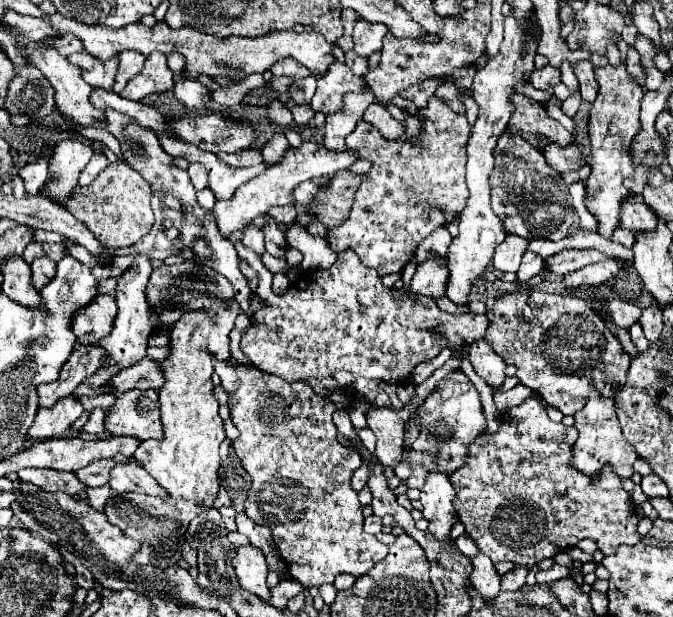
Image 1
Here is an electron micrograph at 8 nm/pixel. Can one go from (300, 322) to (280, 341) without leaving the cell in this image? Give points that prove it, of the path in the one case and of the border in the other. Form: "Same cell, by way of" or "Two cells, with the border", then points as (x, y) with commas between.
Same cell, by way of (290, 331)

